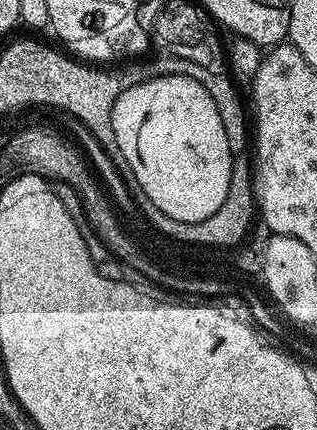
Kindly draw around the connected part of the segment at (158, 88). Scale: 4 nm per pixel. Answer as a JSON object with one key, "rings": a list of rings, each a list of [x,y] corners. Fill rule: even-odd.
{"rings":[[[154,76],[124,90],[110,111],[110,131],[114,135],[113,147],[118,147],[119,154],[126,159],[136,188],[148,193],[152,203],[183,220],[199,220],[200,214],[214,212],[231,150],[216,102],[212,102],[212,94],[200,82],[187,76]]]}

